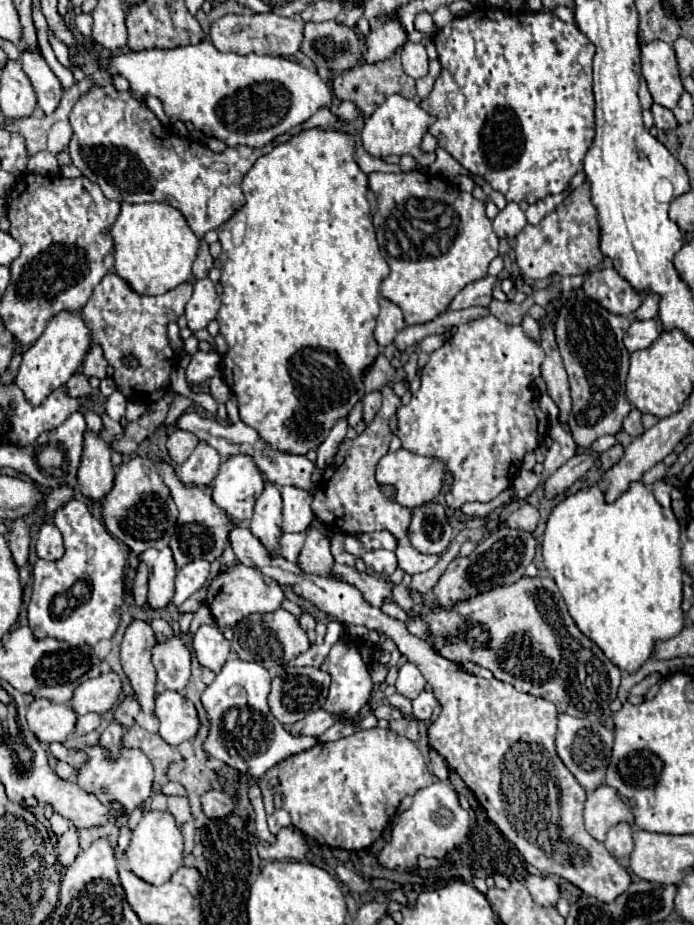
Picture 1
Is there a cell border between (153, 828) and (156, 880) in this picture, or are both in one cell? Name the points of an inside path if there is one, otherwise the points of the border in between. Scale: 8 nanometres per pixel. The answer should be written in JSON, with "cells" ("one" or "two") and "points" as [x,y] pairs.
{"cells":"one","points":[[167,853]]}

